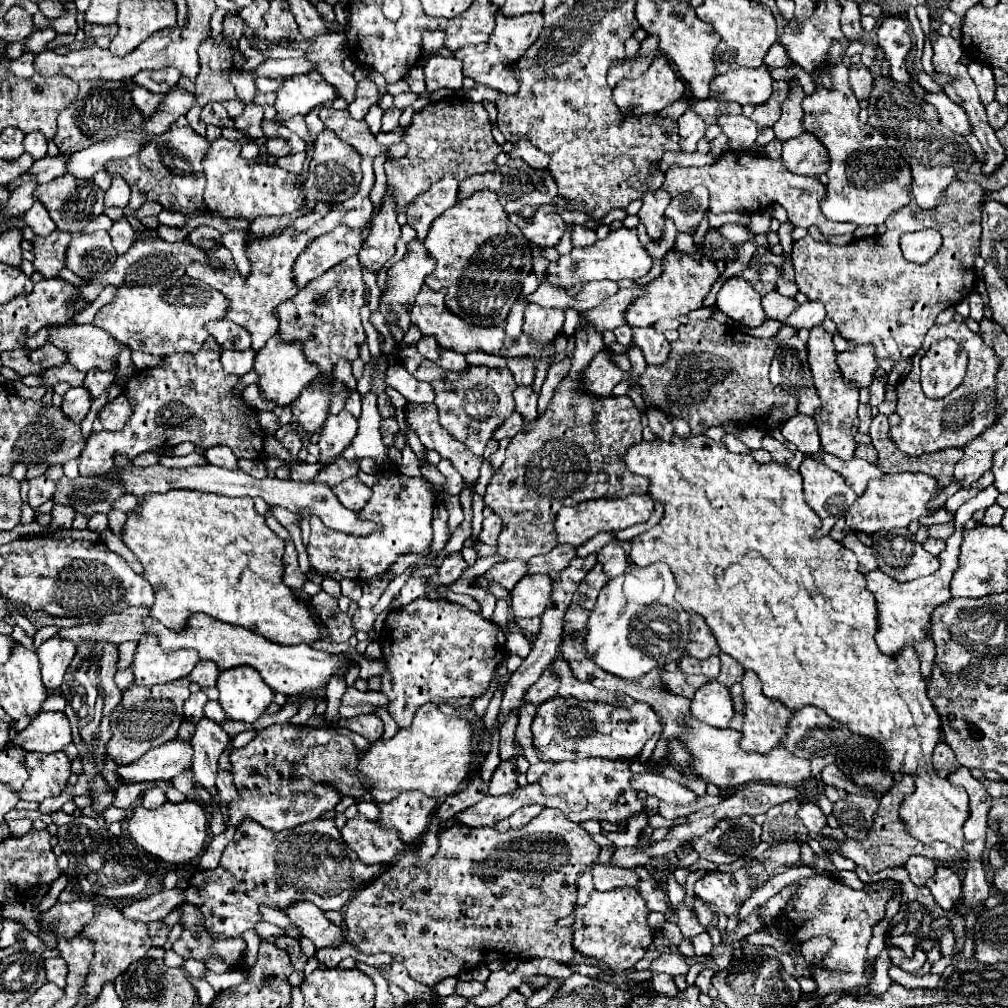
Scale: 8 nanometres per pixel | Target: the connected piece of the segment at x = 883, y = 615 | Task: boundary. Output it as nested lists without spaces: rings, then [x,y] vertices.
[[[994,485],[982,489],[976,497],[972,497],[970,501],[966,501],[954,515],[954,525],[956,525],[956,531],[954,535],[946,541],[946,549],[940,553],[940,569],[934,573],[934,575],[928,575],[928,577],[922,577],[922,579],[916,579],[907,583],[898,583],[894,581],[892,577],[888,577],[886,573],[882,573],[880,569],[876,571],[870,571],[866,573],[866,583],[868,583],[868,589],[876,595],[876,603],[878,603],[878,615],[880,615],[880,631],[876,633],[876,643],[880,647],[882,653],[888,653],[888,655],[894,655],[898,653],[902,647],[906,645],[912,645],[914,641],[920,641],[924,639],[928,633],[926,633],[926,627],[930,627],[930,617],[932,617],[932,611],[950,599],[950,579],[952,579],[952,573],[956,571],[958,567],[958,553],[960,553],[960,539],[962,539],[962,533],[964,533],[964,523],[972,517],[972,513],[976,509],[988,509],[990,505],[996,503],[996,497],[998,497],[998,491],[994,489]]]

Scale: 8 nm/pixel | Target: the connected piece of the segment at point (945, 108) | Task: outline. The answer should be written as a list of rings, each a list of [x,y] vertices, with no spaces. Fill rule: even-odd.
[[[926,91],[924,99],[938,111],[938,117],[940,117],[940,123],[946,125],[948,129],[952,129],[954,133],[958,135],[968,135],[972,133],[972,127],[968,123],[968,117],[964,115],[964,109],[958,107],[956,103],[952,103],[944,91],[938,91],[938,93],[930,93]]]

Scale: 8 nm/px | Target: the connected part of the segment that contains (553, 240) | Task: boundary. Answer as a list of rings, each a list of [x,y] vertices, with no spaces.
[[[542,205],[538,207],[536,215],[532,217],[532,223],[526,223],[516,213],[510,217],[526,235],[526,239],[534,245],[556,245],[566,231],[566,223],[562,217],[554,211],[554,205]]]

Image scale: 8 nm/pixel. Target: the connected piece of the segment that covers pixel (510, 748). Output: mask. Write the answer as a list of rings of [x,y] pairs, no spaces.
[[[512,711],[508,715],[508,721],[500,729],[500,749],[498,749],[500,759],[514,763],[514,767],[516,767],[516,759],[520,755],[518,745],[516,745],[516,725],[518,725],[518,715],[516,715],[516,711]]]

